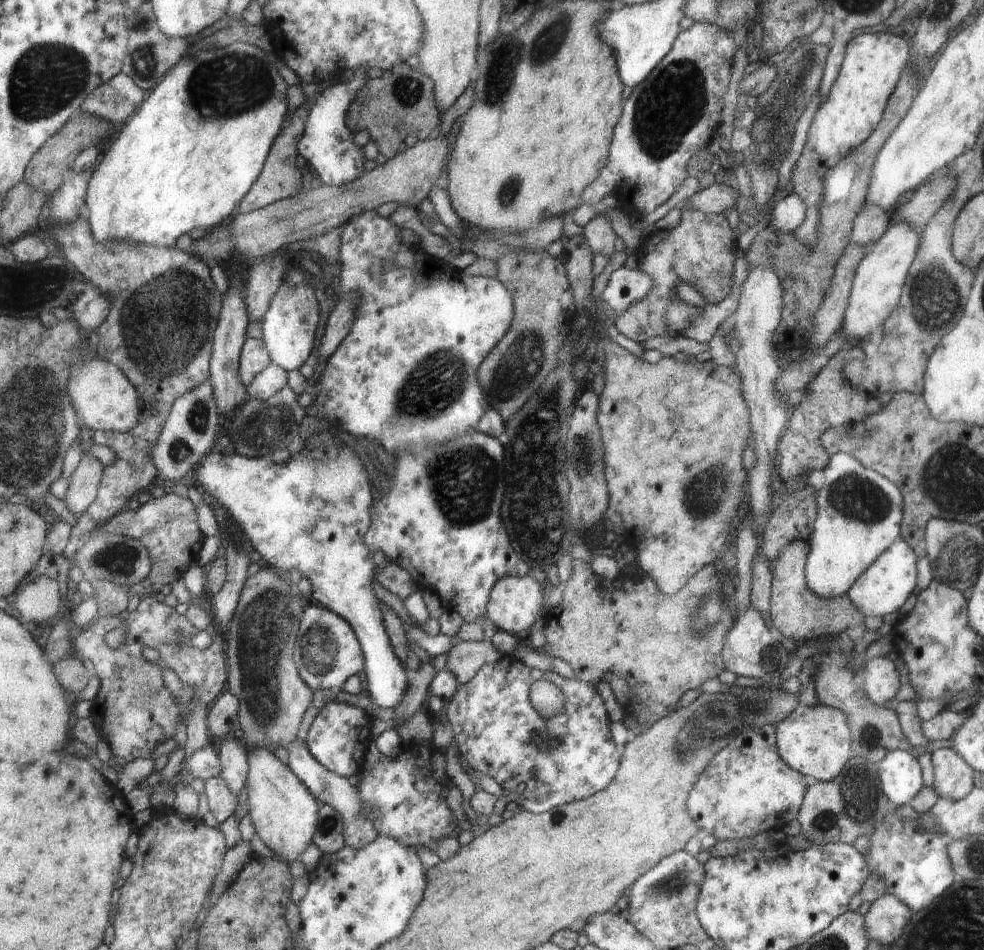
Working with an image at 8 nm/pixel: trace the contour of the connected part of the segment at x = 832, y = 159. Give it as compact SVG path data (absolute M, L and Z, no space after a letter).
M888 32L856 36L845 48L840 72L827 99L813 116L802 154L793 166L791 187L804 201L807 210L804 222L795 231L801 243L812 246L817 242L819 208L824 194L823 176L850 151L857 150L876 130L900 74L909 64L910 55L911 46L906 40Z

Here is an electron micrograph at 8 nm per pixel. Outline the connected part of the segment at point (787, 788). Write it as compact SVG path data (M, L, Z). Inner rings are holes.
M774 726L746 729L714 756L706 776L688 798L688 813L706 835L731 841L762 834L798 818L805 800L806 780L779 755Z

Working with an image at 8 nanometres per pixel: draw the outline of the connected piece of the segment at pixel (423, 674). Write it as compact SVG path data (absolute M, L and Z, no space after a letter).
M432 659L422 663L418 670L412 673L408 686L396 704L395 722L398 724L412 716L415 712L425 709L427 692L434 678Z

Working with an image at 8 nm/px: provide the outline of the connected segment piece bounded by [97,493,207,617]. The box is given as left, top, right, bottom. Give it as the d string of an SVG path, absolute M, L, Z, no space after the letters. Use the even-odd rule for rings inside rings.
M168 493L162 498L141 505L136 511L124 510L116 518L111 519L98 530L112 535L124 535L145 541L153 557L153 573L150 578L135 587L122 587L114 582L100 585L97 598L101 602L101 616L122 616L122 612L131 612L132 596L157 597L166 584L174 584L185 579L187 572L202 560L202 546L206 544L207 532L200 526L200 511L194 500L184 498L175 493Z

